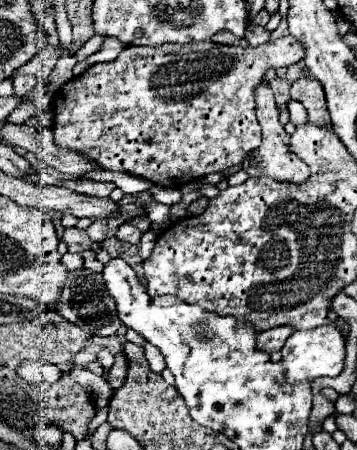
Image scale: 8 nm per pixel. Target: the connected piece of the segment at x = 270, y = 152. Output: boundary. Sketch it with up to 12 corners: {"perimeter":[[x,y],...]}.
{"perimeter":[[266,82],[256,88],[262,144],[244,158],[250,178],[302,184],[310,168],[290,150]]}

